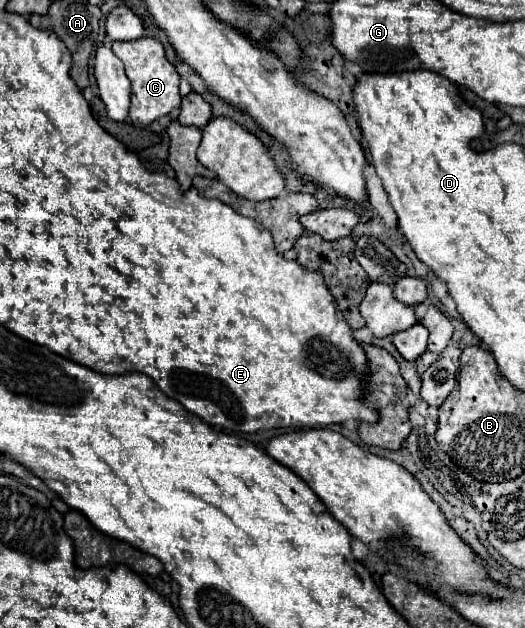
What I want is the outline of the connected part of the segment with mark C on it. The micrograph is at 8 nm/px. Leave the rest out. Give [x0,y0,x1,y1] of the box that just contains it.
[112,36,180,126]

